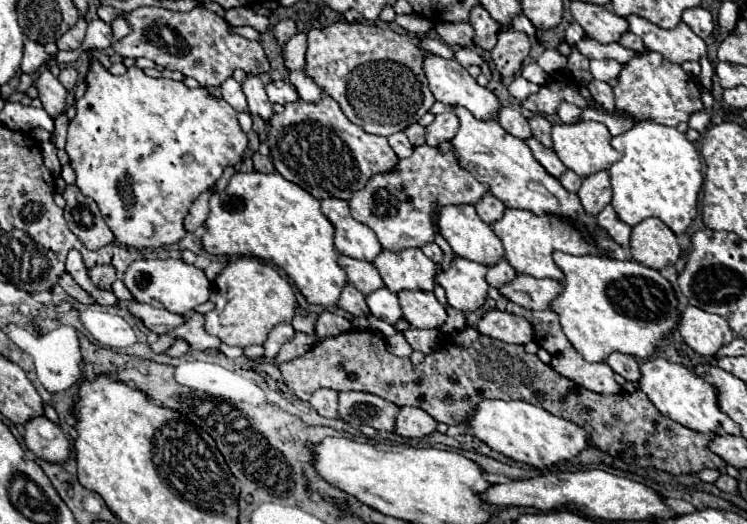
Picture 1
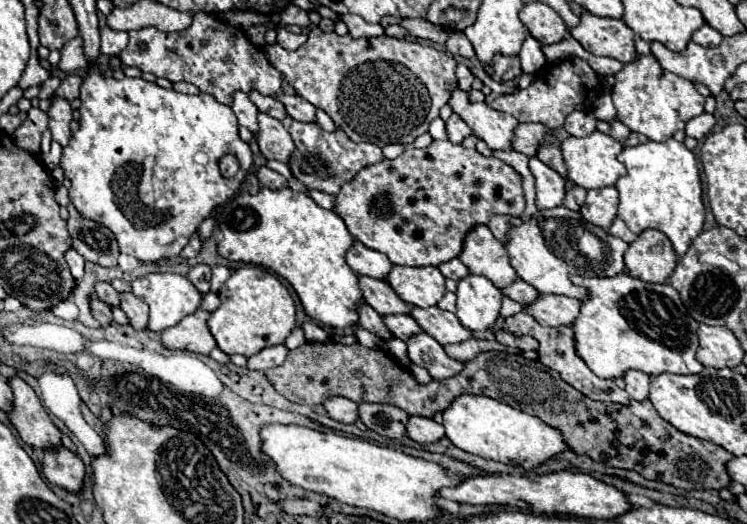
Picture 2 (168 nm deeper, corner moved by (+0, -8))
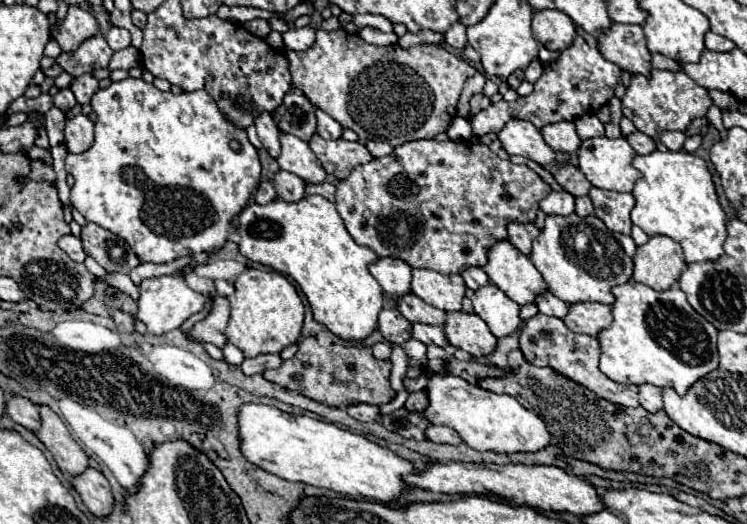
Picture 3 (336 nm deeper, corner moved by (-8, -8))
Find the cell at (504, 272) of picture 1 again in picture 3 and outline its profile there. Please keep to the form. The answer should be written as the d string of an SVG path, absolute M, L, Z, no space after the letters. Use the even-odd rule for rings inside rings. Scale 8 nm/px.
M545 292L537 298L537 308L541 314L545 316L555 316L555 318L563 318L567 316L567 304L563 300L559 300L555 294L551 292Z

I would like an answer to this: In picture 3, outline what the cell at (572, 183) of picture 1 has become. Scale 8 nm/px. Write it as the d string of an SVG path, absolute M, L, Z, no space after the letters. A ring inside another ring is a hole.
M581 196L575 200L575 214L577 216L591 216L593 214L593 204L591 204L591 198L589 196Z

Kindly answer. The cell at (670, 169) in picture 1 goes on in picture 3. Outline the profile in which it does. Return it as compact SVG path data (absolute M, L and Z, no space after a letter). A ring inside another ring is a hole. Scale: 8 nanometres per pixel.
M651 152L647 156L635 156L633 166L643 174L643 178L635 184L633 196L637 200L631 220L635 226L639 226L647 236L663 234L673 238L675 242L681 244L685 250L685 262L707 262L707 260L717 260L723 254L723 242L727 238L727 214L719 204L715 184L711 178L711 172L705 164L703 158L689 154L689 152Z

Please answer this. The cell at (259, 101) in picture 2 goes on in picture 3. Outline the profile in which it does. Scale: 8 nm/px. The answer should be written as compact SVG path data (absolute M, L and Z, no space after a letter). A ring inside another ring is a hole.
M301 92L285 94L283 104L271 116L279 130L283 130L285 134L293 134L305 142L311 140L311 136L317 132L315 106Z

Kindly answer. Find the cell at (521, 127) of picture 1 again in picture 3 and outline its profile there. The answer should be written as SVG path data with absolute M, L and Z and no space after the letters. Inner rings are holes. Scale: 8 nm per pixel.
M557 122L557 124L547 124L541 128L541 134L545 142L555 150L555 152L575 152L581 146L581 138L575 132L573 122Z

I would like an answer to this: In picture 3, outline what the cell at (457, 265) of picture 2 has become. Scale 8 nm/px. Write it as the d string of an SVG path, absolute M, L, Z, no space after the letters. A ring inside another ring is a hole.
M467 268L461 276L471 290L479 290L481 286L489 284L489 276L483 272L483 268Z

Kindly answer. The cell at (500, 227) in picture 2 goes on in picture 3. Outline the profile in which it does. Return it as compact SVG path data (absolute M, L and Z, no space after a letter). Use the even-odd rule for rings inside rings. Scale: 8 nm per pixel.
M511 222L507 226L507 230L509 230L509 242L519 252L523 252L525 256L529 256L533 240L535 240L535 236L539 236L539 228L535 224L517 224L517 222Z

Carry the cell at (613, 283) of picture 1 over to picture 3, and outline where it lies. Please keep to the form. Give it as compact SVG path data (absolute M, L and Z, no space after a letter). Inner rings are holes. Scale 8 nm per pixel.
M633 282L615 286L613 294L613 326L597 336L601 346L599 368L607 378L621 384L673 388L683 396L691 384L719 366L715 326L689 306L679 288L657 292L645 284Z

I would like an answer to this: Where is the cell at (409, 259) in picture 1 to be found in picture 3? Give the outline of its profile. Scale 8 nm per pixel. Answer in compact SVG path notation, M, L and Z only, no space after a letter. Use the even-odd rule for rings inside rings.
M413 270L411 292L427 304L445 312L459 312L465 298L465 280L459 274L439 274L433 270Z

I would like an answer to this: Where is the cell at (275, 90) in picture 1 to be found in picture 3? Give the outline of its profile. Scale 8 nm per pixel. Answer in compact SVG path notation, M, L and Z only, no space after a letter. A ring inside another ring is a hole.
M315 110L315 114L317 114L317 134L319 136L323 136L325 140L337 140L337 138L341 138L341 134L343 134L343 126L337 122L337 120L333 120L329 114L325 114L323 110Z

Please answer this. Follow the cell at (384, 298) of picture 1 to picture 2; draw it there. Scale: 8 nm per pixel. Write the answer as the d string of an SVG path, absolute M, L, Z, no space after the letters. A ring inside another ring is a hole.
M409 314L407 316L383 316L383 322L389 328L389 332L401 340L421 332L421 328L415 324L415 320Z

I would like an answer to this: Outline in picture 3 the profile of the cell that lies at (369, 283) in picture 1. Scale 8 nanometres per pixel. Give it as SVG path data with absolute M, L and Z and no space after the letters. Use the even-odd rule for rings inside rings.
M407 294L401 300L389 300L409 322L421 322L421 324L431 324L431 326L443 326L445 312L423 302L415 294Z

